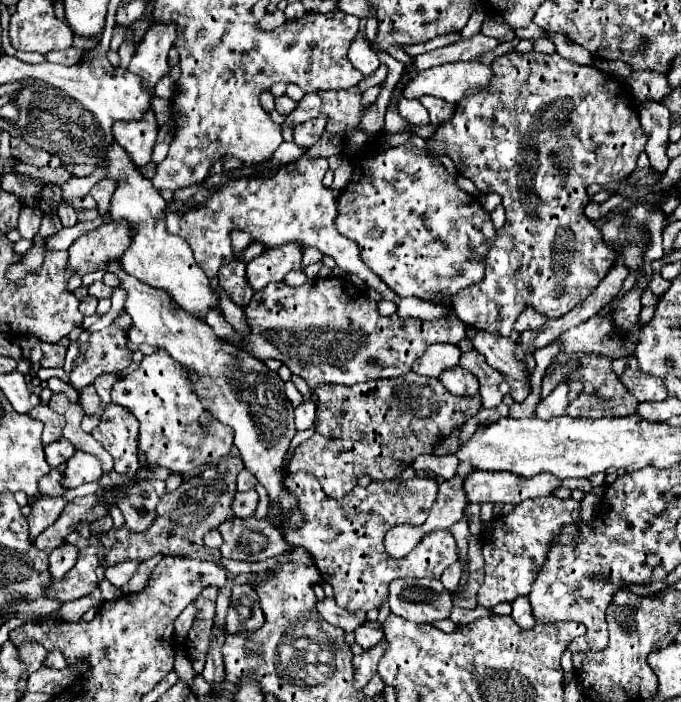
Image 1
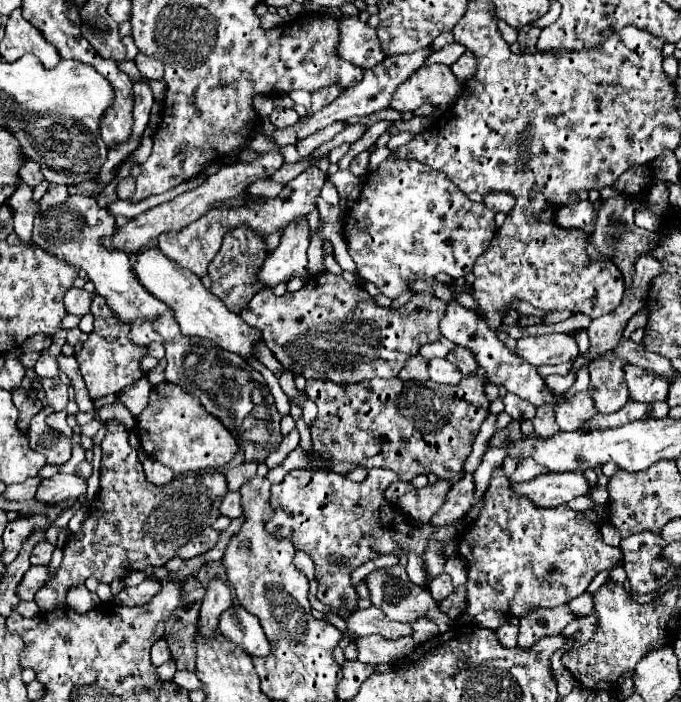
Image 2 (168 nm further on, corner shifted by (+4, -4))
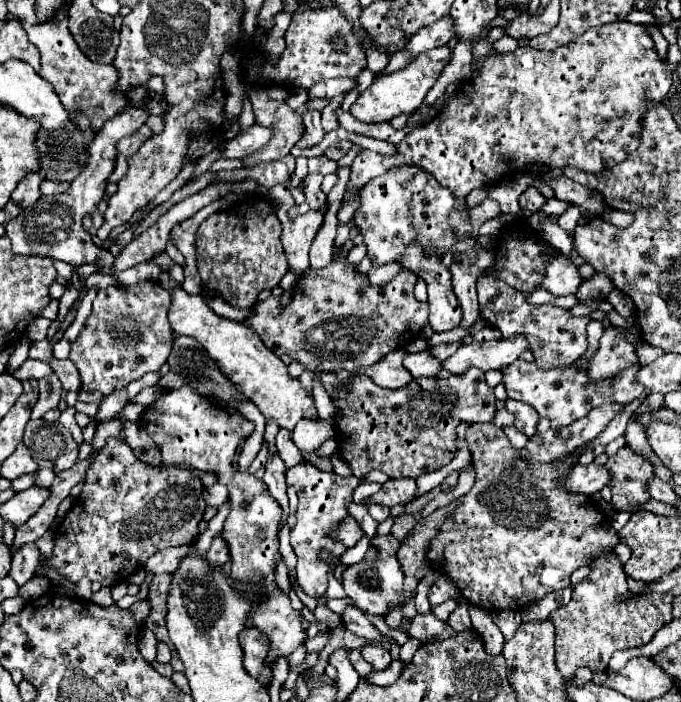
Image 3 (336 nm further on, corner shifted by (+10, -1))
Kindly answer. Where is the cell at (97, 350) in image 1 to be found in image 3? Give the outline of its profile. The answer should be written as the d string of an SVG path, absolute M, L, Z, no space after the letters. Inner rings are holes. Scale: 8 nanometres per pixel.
M142 281L124 289L100 289L92 303L88 323L70 351L70 361L80 373L82 389L96 389L102 395L110 395L150 371L160 371L172 351L174 339L168 323L168 307L170 293L158 281Z

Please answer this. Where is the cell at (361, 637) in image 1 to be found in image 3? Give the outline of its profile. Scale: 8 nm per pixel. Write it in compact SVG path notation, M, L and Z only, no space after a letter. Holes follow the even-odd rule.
M366 645L362 647L362 657L372 665L372 669L376 671L382 671L382 669L388 669L388 665L392 663L392 657L386 649L382 647L376 647L376 645Z

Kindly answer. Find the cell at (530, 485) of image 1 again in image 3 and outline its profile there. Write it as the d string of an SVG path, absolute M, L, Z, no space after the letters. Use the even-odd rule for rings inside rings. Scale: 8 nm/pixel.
M576 465L570 473L568 479L560 483L566 491L576 491L584 495L592 495L594 491L600 491L604 485L610 483L612 473L604 465Z

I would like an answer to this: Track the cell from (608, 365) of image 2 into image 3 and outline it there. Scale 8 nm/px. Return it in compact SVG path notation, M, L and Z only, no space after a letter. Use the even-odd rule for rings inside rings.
M606 327L600 337L600 347L588 367L590 377L594 381L602 381L606 377L614 377L616 373L632 367L638 361L634 345L626 341L618 327Z

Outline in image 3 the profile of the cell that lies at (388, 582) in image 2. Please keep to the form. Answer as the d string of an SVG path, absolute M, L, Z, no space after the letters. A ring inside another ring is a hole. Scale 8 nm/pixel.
M382 535L382 537L374 539L374 545L380 551L378 561L374 561L374 563L360 561L356 565L346 567L344 573L342 573L342 587L344 587L346 595L350 599L354 599L356 605L364 613L368 613L368 615L386 615L390 611L390 607L396 605L396 601L400 597L400 591L402 591L404 573L402 573L402 567L398 563L398 559L396 559L396 551L400 547L400 541L394 535Z

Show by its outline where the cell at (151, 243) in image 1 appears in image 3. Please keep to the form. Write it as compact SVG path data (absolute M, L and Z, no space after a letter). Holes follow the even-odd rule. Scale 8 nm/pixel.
M182 287L174 289L170 295L172 305L168 317L172 331L176 335L194 337L204 347L208 357L216 363L220 373L224 373L232 381L232 385L260 409L266 423L274 419L280 429L284 427L288 431L294 431L300 419L318 421L314 399L308 395L308 391L304 391L304 385L296 377L288 375L288 367L260 341L256 331L242 323L218 317L208 309L200 295L188 295Z

